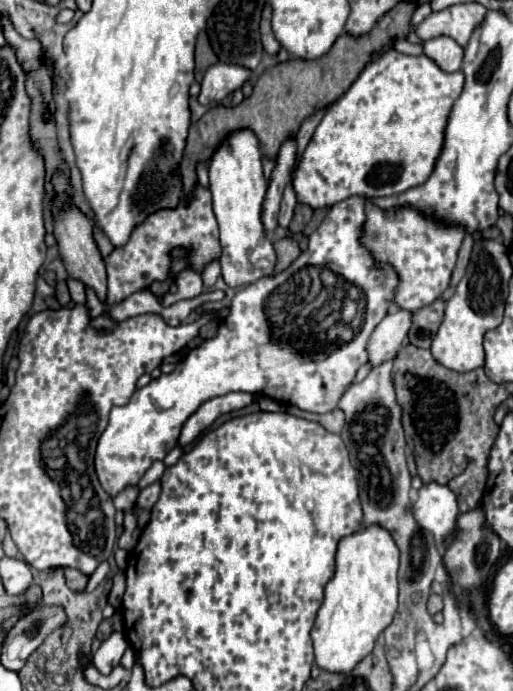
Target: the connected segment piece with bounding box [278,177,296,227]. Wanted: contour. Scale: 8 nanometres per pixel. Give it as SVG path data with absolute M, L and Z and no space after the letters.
M290 177L290 183L286 185L284 193L282 193L282 203L280 203L280 217L278 217L278 223L282 227L288 227L290 219L292 219L292 213L294 213L294 207L296 207L296 193L292 189L292 177Z

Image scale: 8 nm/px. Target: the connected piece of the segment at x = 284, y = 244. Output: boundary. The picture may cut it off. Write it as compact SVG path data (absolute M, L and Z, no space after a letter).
M284 237L284 239L278 239L274 243L276 247L276 253L278 253L278 265L276 265L276 273L284 271L298 255L300 255L300 247L298 243L292 239L292 237Z

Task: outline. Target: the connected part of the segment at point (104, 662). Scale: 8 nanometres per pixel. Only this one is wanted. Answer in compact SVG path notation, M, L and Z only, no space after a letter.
M112 633L106 641L102 641L100 649L94 653L94 657L92 657L94 667L96 667L100 673L108 675L108 673L120 663L120 659L122 659L126 647L128 647L126 635L124 635L124 633Z

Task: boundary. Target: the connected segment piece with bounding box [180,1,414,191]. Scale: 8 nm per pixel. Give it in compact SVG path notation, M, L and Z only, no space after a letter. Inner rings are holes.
M402 1L392 11L386 13L384 21L378 21L376 27L362 37L350 37L348 33L340 35L332 49L316 59L316 61L302 61L302 59L288 59L286 63L278 63L272 69L266 69L258 81L254 83L254 93L244 99L238 107L214 107L210 109L200 121L192 123L188 145L184 149L184 159L180 165L180 175L184 179L186 191L192 189L192 185L198 181L196 167L208 165L212 155L220 149L220 143L228 139L230 133L238 129L250 129L260 141L260 151L268 159L276 159L280 145L286 139L294 139L298 133L302 121L310 117L316 109L324 109L326 105L334 103L342 93L356 81L360 71L366 67L368 61L372 61L376 55L382 53L382 49L390 49L396 39L404 39L410 29L410 17L414 13L414 3ZM366 49L374 49L378 53L366 53ZM280 135L280 145L278 145Z

